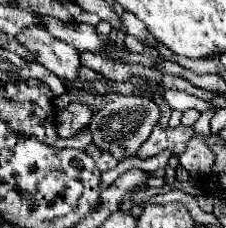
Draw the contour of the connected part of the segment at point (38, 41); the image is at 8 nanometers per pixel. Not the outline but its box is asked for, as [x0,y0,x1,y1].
[16,27,80,87]

